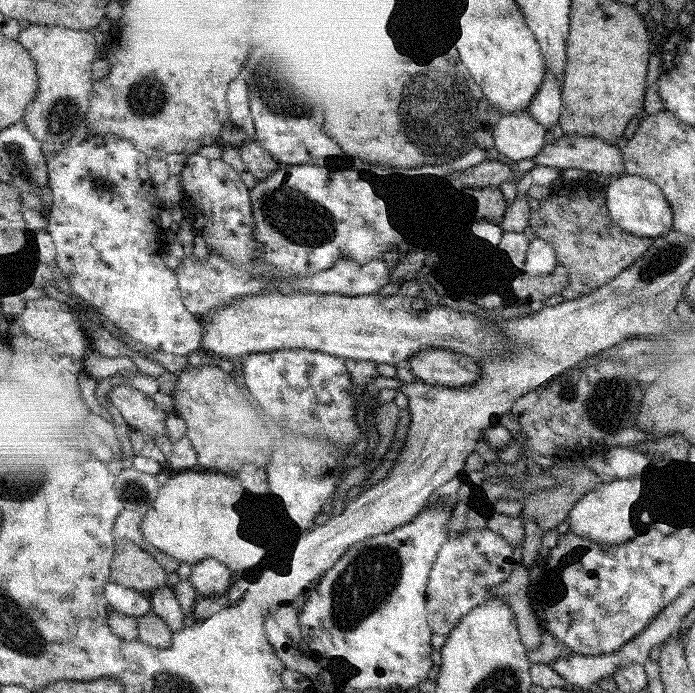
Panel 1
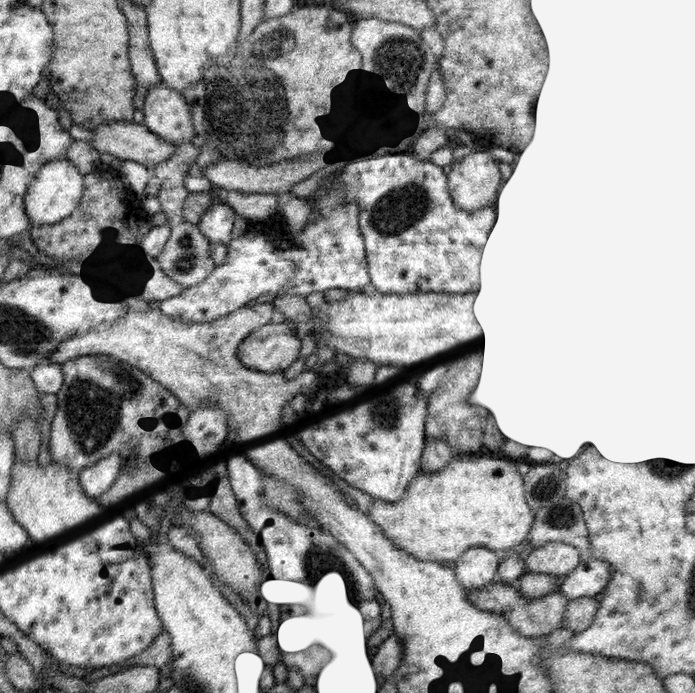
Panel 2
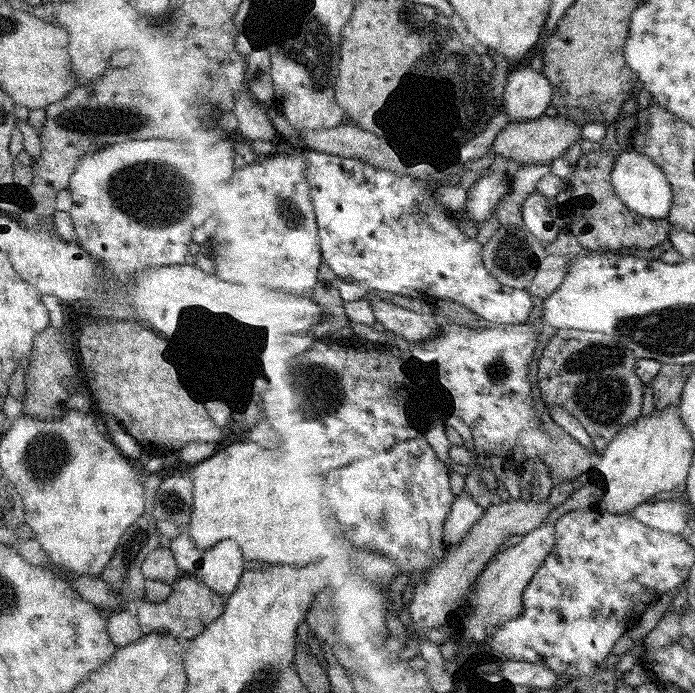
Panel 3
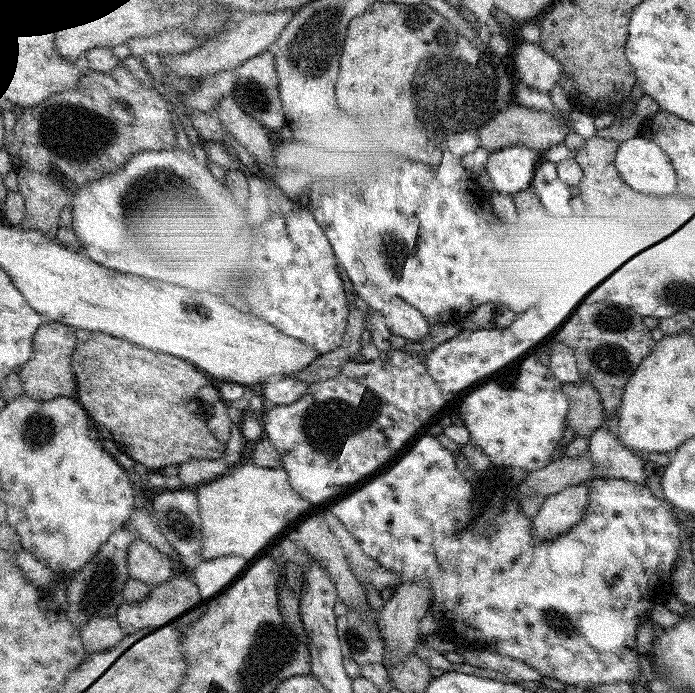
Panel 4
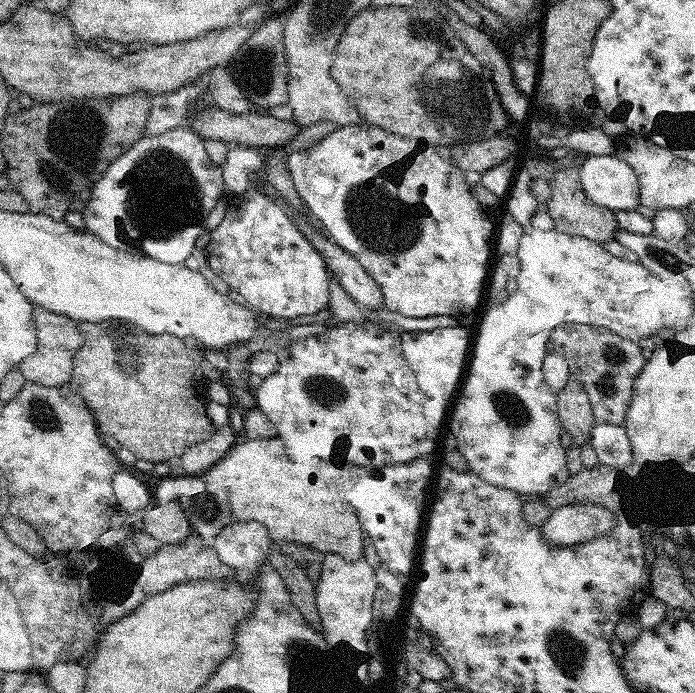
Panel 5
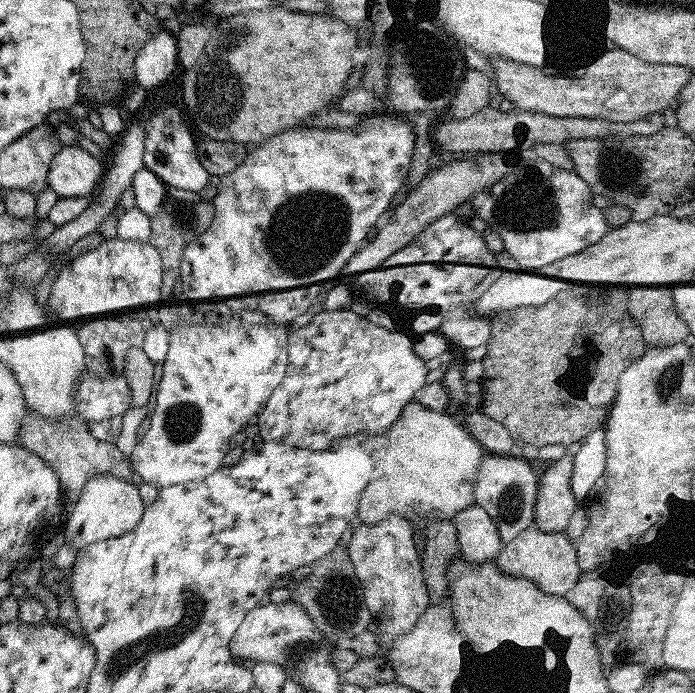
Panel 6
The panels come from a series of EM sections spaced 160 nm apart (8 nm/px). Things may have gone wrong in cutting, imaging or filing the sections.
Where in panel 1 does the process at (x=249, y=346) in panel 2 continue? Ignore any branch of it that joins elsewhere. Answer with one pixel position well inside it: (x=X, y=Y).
(x=448, y=369)

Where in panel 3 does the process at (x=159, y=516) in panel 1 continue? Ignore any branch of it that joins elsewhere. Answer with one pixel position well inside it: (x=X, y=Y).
(x=242, y=491)

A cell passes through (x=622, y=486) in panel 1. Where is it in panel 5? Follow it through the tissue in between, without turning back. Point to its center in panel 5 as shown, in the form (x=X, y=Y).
(x=677, y=402)

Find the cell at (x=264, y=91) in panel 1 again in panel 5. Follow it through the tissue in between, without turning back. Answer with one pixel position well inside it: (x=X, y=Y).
(x=313, y=27)

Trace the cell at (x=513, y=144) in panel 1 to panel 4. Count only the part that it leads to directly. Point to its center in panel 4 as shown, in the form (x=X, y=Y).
(x=537, y=68)

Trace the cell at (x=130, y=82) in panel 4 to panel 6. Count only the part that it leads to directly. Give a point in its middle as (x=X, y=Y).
(x=642, y=172)

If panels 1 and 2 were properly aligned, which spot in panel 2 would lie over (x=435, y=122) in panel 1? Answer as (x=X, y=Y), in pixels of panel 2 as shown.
(x=253, y=124)

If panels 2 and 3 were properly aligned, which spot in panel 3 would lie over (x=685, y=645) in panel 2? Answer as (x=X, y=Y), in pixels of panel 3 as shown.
(x=35, y=674)

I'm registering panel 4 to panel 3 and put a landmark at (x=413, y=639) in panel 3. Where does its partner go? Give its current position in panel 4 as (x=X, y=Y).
(x=408, y=622)

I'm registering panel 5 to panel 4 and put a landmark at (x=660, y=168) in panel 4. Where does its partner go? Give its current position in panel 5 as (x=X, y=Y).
(x=627, y=188)

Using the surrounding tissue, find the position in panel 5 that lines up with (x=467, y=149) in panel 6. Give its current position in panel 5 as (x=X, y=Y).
(x=233, y=138)

